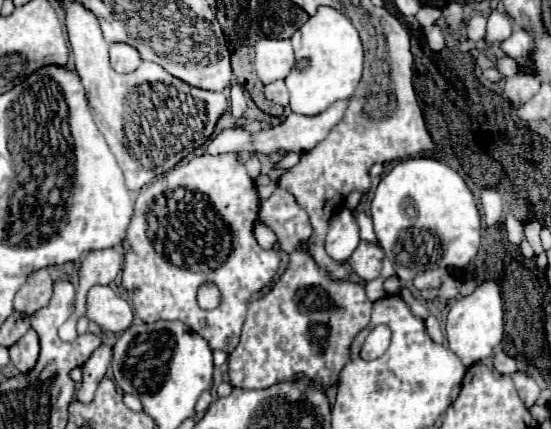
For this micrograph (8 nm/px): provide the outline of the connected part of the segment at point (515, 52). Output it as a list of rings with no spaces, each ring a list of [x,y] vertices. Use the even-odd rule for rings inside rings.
[[[516,30],[510,34],[510,38],[500,42],[500,48],[510,56],[510,58],[520,58],[528,56],[532,52],[532,38],[530,34],[516,34]]]

